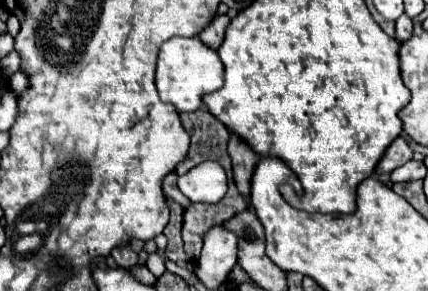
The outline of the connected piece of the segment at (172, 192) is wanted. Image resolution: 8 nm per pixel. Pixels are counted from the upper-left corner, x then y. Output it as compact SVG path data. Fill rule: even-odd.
M169 173L165 179L163 179L163 193L171 199L175 199L177 203L181 203L183 207L189 207L189 199L185 199L185 195L181 195L181 191L177 189L177 183L175 183L175 173Z

